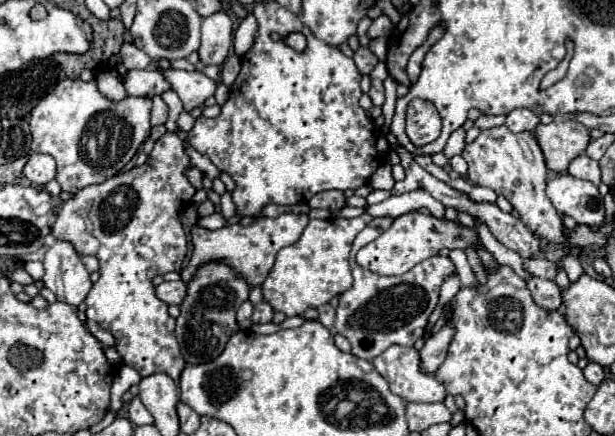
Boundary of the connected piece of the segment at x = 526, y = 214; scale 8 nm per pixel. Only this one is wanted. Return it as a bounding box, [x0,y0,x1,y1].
[463,126,567,244]

